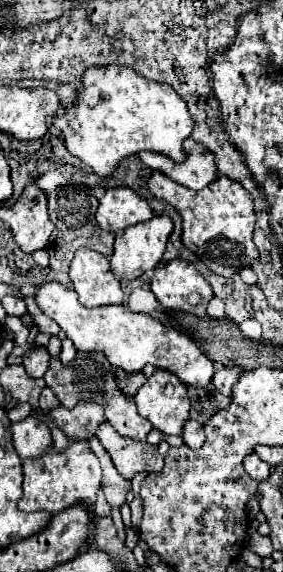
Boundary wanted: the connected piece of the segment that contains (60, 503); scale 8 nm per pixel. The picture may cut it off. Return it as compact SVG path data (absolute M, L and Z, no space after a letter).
M71 441L63 453L55 449L47 451L39 463L23 463L23 499L19 499L21 511L47 511L51 515L61 513L73 505L85 505L85 509L93 515L97 491L101 487L101 467L99 459L87 451L87 441Z

